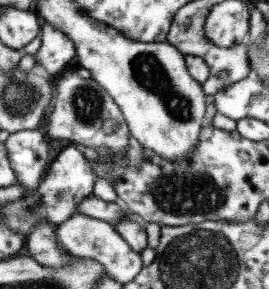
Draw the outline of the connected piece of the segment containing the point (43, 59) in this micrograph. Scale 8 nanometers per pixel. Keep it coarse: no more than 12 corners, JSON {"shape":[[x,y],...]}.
{"shape":[[49,22],[40,25],[36,65],[51,78],[76,55],[74,43]]}

